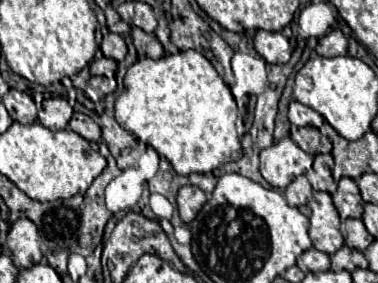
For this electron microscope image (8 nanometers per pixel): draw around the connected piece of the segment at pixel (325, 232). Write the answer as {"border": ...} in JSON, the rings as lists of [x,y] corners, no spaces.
{"border":[[[316,191],[310,209],[310,239],[314,247],[318,251],[334,255],[344,245],[344,239],[340,233],[340,217],[332,203],[332,197],[324,191]]]}

